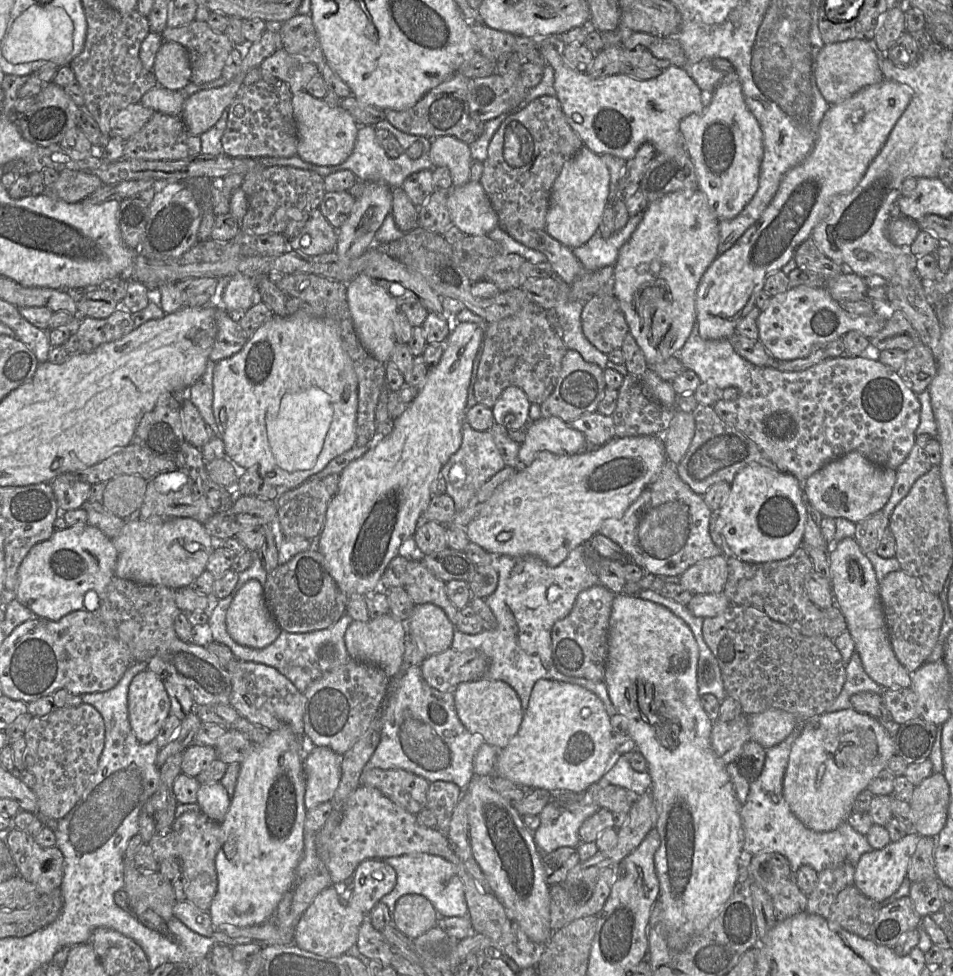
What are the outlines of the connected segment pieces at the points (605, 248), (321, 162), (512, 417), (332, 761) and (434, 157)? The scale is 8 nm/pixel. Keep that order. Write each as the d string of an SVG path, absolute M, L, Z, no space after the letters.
M644 211L638 212L636 215L629 218L627 224L619 231L614 232L608 238L604 238L600 232L600 226L592 237L583 245L571 248L575 257L581 262L586 270L598 270L605 266L615 265L618 252L621 246L631 237L637 226L644 216Z
M306 91L293 95L292 108L298 133L297 155L302 160L318 166L334 166L351 155L359 126L347 111L330 107L323 99L317 99Z
M519 387L505 388L492 408L494 421L508 430L516 430L529 420L531 402Z
M307 747L303 762L306 810L332 801L341 779L342 755L327 747Z
M442 136L431 140L429 156L434 167L446 167L451 174L453 187L470 181L472 162L469 145L453 136Z

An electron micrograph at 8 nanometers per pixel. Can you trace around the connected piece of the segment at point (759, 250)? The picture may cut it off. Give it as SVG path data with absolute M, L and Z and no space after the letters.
M884 79L829 108L821 121L819 136L810 155L784 176L774 198L758 221L730 249L718 255L700 278L695 308L696 323L702 339L728 339L736 332L737 323L755 306L756 297L767 277L781 270L793 258L796 248L812 237L815 227L827 216L832 200L838 195L850 193L859 184L910 100L910 91L905 86Z

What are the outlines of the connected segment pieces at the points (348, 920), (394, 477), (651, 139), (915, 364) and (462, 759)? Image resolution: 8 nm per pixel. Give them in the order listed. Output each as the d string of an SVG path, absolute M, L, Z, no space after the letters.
M367 859L357 866L352 876L352 896L346 905L339 901L337 886L331 885L322 890L303 913L294 933L294 943L299 948L325 957L337 957L356 951L360 925L369 919L375 904L393 890L397 873L382 859Z
M460 322L444 343L439 363L429 369L418 395L394 421L392 432L378 438L360 458L350 462L340 473L338 490L328 503L320 535L312 539L315 548L323 555L326 567L338 587L348 596L368 595L378 590L380 579L390 561L403 545L414 549L413 536L432 494L431 484L462 443L462 426L466 421L468 388L474 359L483 344L485 330L474 322Z
M539 44L539 51L554 70L554 88L566 120L590 150L631 159L645 142L655 148L655 155L670 147L686 147L680 130L681 120L690 114L702 114L707 94L702 92L687 71L670 65L655 78L639 80L625 74L592 78L571 68L554 44Z
M922 342L906 351L906 360L898 371L903 381L916 394L929 387L936 374L936 358Z
M412 666L404 674L399 671L391 678L381 707L381 720L381 739L364 771L402 769L430 783L442 780L453 782L462 790L468 787L475 776L474 757L485 739L465 728L455 709L454 693L429 686L423 679L420 666Z

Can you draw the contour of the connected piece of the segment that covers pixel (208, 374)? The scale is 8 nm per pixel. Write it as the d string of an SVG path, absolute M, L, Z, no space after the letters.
M208 360L203 375L189 389L187 398L198 409L204 421L211 427L214 434L219 430L213 414L213 375L217 362Z

